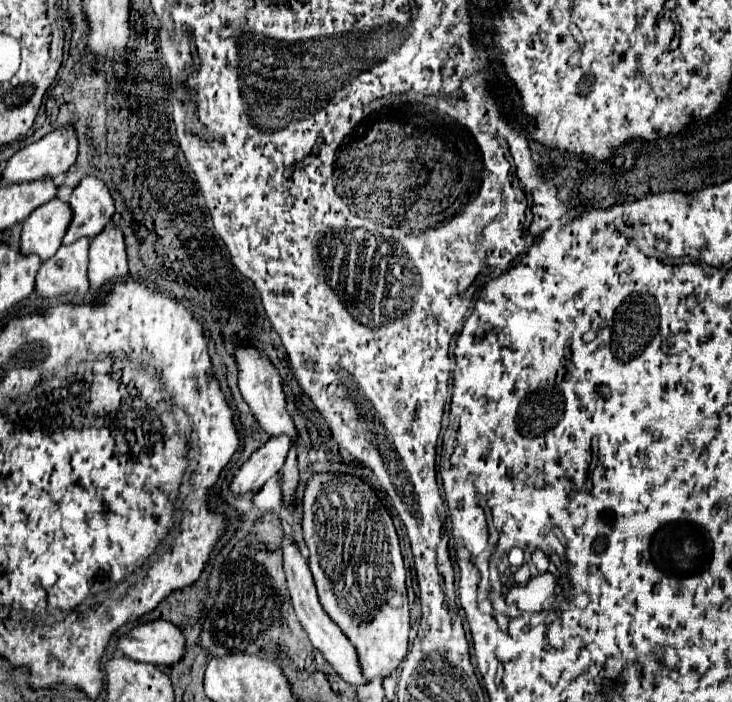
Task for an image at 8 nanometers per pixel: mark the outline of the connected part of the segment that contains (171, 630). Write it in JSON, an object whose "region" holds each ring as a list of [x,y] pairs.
{"region":[[[150,620],[136,624],[128,638],[118,638],[118,648],[136,662],[170,666],[184,654],[184,636],[178,626],[166,620]]]}

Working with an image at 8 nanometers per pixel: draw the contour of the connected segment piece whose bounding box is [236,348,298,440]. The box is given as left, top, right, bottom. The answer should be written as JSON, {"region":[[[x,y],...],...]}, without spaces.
{"region":[[[240,348],[236,352],[236,362],[238,362],[238,370],[240,370],[240,378],[238,378],[238,386],[242,392],[242,398],[246,400],[246,404],[250,406],[250,410],[254,412],[258,424],[262,426],[262,430],[270,436],[288,436],[292,440],[298,440],[298,430],[286,410],[286,402],[284,402],[284,392],[282,392],[282,380],[278,376],[278,370],[270,364],[270,360],[254,350],[254,348]]]}

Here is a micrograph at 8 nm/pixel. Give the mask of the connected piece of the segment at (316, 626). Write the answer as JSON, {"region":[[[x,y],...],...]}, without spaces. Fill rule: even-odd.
{"region":[[[286,530],[284,538],[282,538],[282,552],[284,552],[284,572],[286,572],[286,580],[288,580],[292,606],[296,610],[296,616],[298,616],[300,624],[308,632],[310,642],[324,654],[324,658],[332,664],[332,668],[340,674],[342,680],[346,680],[348,684],[366,684],[366,678],[362,676],[358,660],[356,660],[354,646],[348,640],[344,640],[346,636],[342,634],[342,630],[330,620],[330,616],[324,612],[324,608],[318,602],[318,594],[316,594],[316,586],[314,586],[310,568],[308,568],[308,560],[302,556],[302,552],[300,552],[296,540],[292,538],[290,530]]]}

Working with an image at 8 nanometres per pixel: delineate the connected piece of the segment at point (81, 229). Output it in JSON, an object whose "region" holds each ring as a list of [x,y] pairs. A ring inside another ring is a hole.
{"region":[[[86,176],[72,192],[70,198],[72,222],[66,230],[62,244],[72,244],[80,238],[96,238],[114,214],[114,200],[106,184],[94,176]]]}

